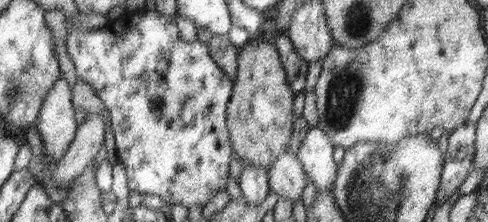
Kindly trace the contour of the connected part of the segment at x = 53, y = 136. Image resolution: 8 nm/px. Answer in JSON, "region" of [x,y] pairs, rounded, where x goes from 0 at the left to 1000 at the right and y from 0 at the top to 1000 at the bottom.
{"region":[[[121,347],[96,423],[82,491],[80,545],[70,563],[92,662],[90,689],[111,716],[123,721],[135,694],[162,586],[148,401],[133,351]]]}

